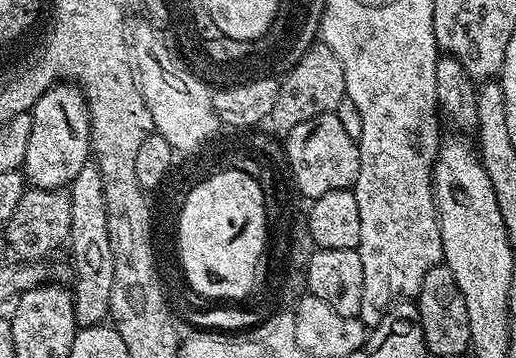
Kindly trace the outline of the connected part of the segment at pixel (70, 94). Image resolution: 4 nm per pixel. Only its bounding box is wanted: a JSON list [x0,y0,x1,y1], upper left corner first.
[23,81,92,191]

